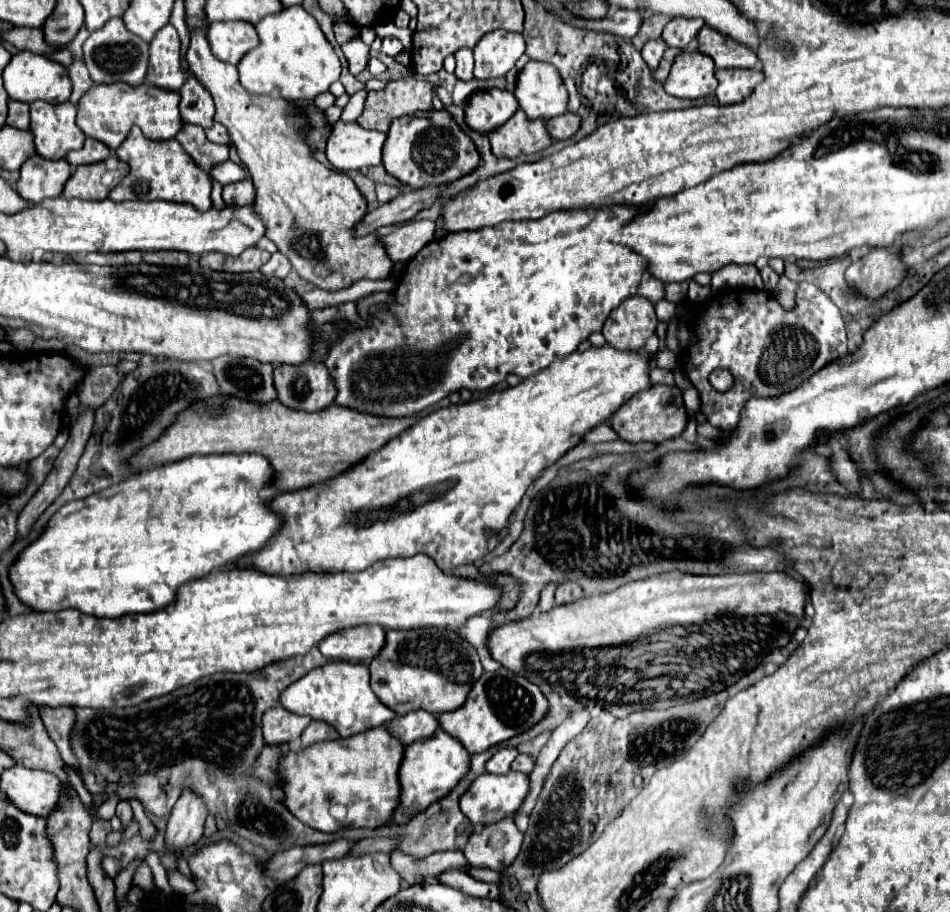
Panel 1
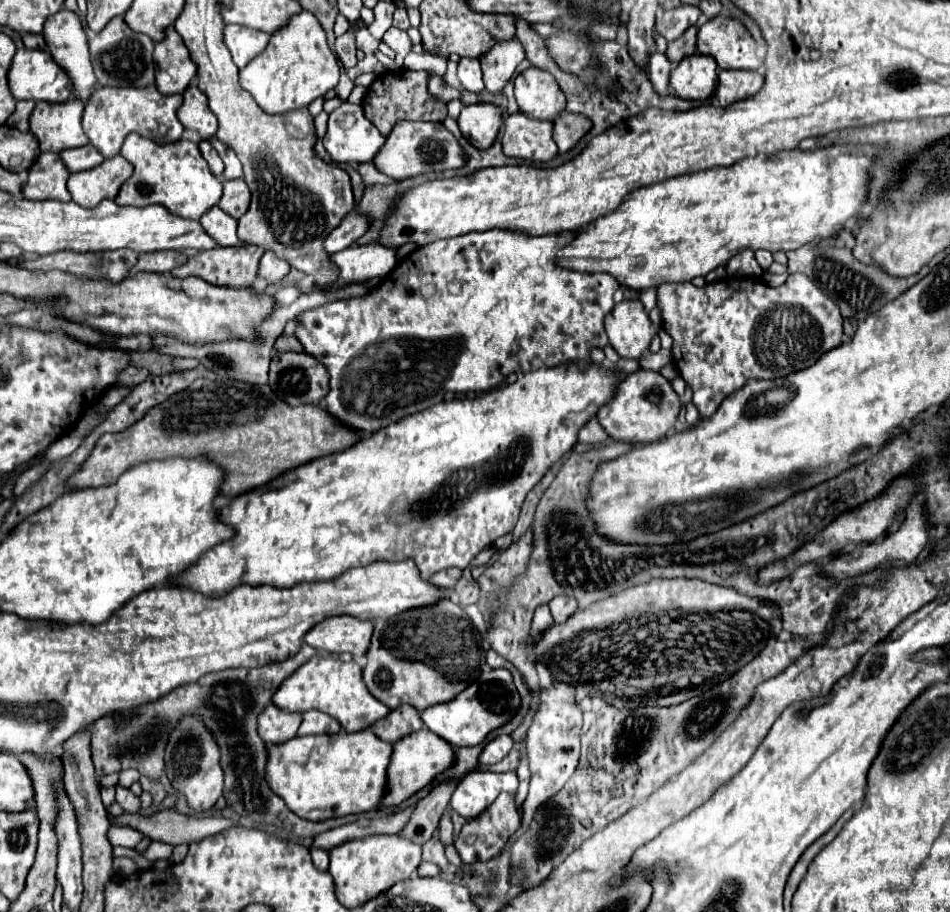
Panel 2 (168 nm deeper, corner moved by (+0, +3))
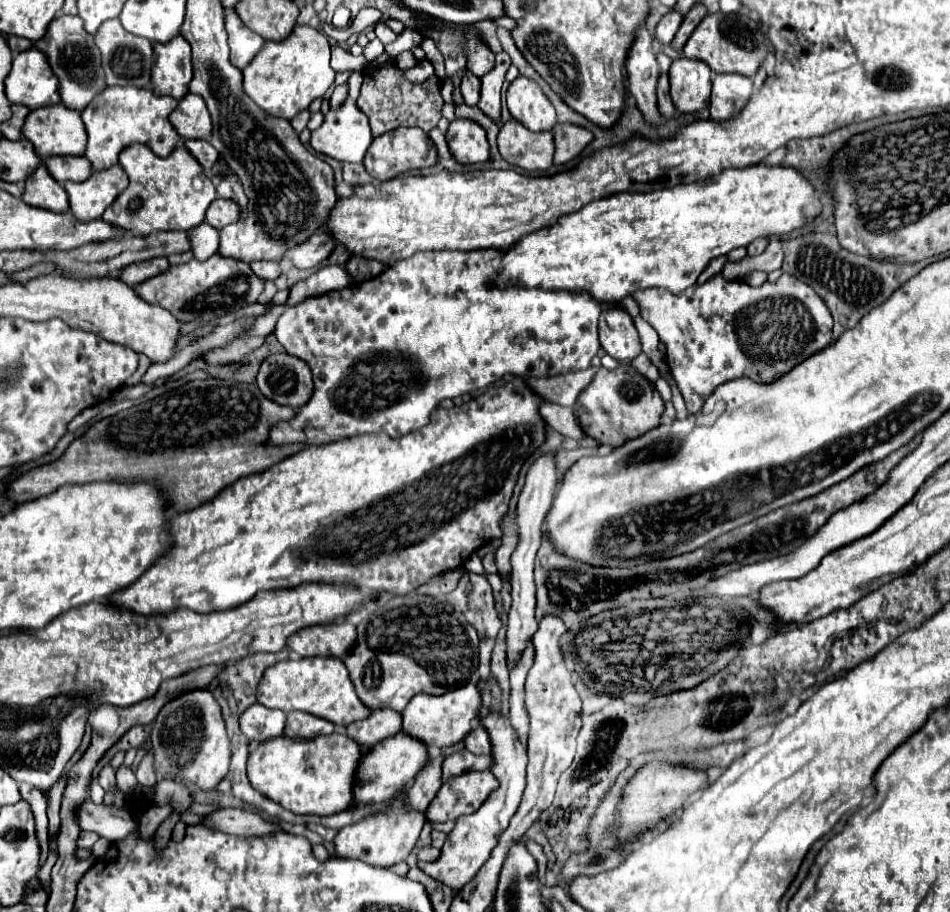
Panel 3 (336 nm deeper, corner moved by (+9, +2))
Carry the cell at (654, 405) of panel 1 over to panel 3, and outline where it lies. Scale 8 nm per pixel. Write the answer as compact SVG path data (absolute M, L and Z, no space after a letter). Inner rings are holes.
M620 366L616 370L602 368L578 400L580 408L576 410L576 416L584 434L614 448L656 428L664 414L664 400L658 394L654 382L628 366Z

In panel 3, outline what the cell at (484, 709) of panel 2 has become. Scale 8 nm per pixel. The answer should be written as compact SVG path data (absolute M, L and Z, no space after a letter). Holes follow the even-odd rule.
M472 682L444 696L430 696L422 692L414 696L414 700L410 700L410 704L406 706L406 712L402 712L402 732L422 740L426 746L454 746L470 732L470 724L480 716L482 708L482 692Z

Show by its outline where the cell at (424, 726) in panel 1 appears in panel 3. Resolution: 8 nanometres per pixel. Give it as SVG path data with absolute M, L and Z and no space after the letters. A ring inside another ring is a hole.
M390 708L374 710L368 718L358 720L346 728L348 736L362 748L370 748L384 738L390 738L402 730L402 714Z

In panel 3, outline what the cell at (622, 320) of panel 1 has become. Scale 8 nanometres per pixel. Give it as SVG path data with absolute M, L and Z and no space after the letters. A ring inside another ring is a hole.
M608 308L600 314L600 344L618 362L634 360L640 352L640 338L632 316L622 308Z

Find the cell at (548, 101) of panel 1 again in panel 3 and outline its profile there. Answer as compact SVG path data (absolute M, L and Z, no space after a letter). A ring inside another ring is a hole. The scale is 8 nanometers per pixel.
M518 76L506 92L506 104L510 114L528 130L552 130L556 124L556 112L542 88L526 78Z

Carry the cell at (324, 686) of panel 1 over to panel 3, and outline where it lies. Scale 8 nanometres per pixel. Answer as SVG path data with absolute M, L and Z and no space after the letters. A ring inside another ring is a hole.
M298 658L284 660L282 664L274 664L274 668L266 670L262 676L262 684L258 686L258 702L262 704L288 704L280 706L284 712L302 710L314 716L322 716L336 726L348 726L356 720L370 716L370 710L358 700L354 692L354 684L348 676L348 670L340 658Z

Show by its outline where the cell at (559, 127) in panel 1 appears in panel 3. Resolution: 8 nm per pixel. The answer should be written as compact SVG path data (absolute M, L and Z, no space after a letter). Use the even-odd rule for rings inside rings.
M556 124L552 128L552 134L554 134L554 146L556 146L556 152L554 152L554 164L564 164L572 158L576 158L584 146L588 142L592 142L592 132L582 128L582 126L576 126L576 124Z

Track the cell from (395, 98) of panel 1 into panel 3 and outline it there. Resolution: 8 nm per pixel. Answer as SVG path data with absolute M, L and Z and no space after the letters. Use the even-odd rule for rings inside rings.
M394 64L378 66L372 72L364 72L362 90L358 96L358 106L368 116L374 138L400 126L418 126L424 132L430 132L442 118L442 104L444 100L440 96L440 80L436 76L430 76L424 84L410 84L400 76Z

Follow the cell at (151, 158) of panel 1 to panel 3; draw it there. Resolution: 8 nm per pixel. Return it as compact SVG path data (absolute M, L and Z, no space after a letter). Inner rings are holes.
M130 144L120 154L120 164L128 174L128 188L104 210L104 220L128 228L134 236L152 234L158 230L190 230L204 220L204 212L216 198L212 180L184 146L178 146L170 156L160 158L144 144Z

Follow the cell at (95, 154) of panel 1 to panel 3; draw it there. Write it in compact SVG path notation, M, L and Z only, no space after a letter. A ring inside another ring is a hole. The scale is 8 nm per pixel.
M50 156L44 160L48 172L58 182L80 182L92 174L92 164L86 156Z

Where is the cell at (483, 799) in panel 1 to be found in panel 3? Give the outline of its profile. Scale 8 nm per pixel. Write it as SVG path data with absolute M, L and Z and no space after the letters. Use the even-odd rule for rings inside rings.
M466 772L462 776L450 778L430 802L426 818L430 822L446 822L472 814L496 788L498 780L492 772Z

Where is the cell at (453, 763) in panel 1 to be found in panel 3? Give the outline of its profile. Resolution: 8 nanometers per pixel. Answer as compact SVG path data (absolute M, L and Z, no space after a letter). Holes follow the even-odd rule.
M400 732L398 736L392 736L390 740L382 740L382 744L376 744L370 748L362 764L356 772L356 786L354 786L354 798L360 804L380 804L392 800L410 780L416 778L416 774L428 764L428 748L422 744L422 740L414 740L412 736L406 736Z

